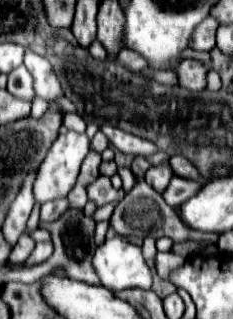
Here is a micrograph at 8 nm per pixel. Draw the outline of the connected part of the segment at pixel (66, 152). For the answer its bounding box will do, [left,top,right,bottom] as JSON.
[33,131,89,205]

